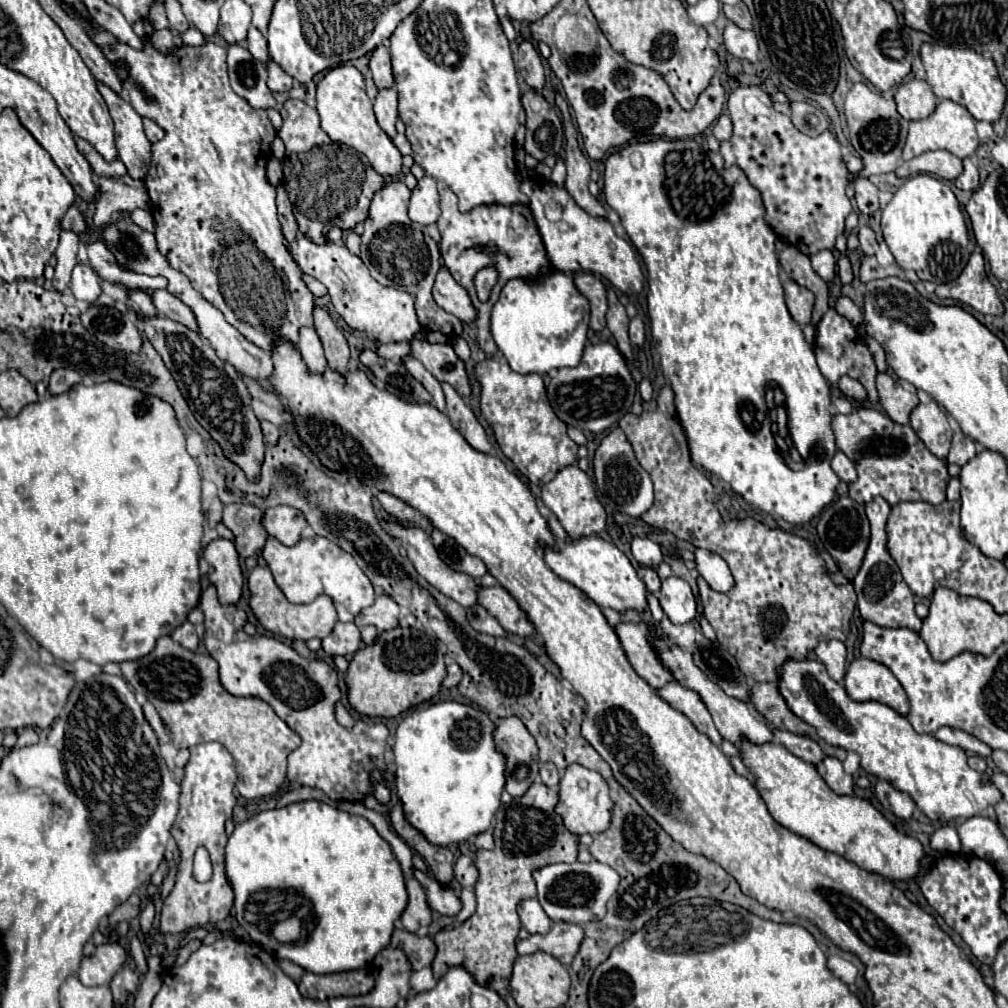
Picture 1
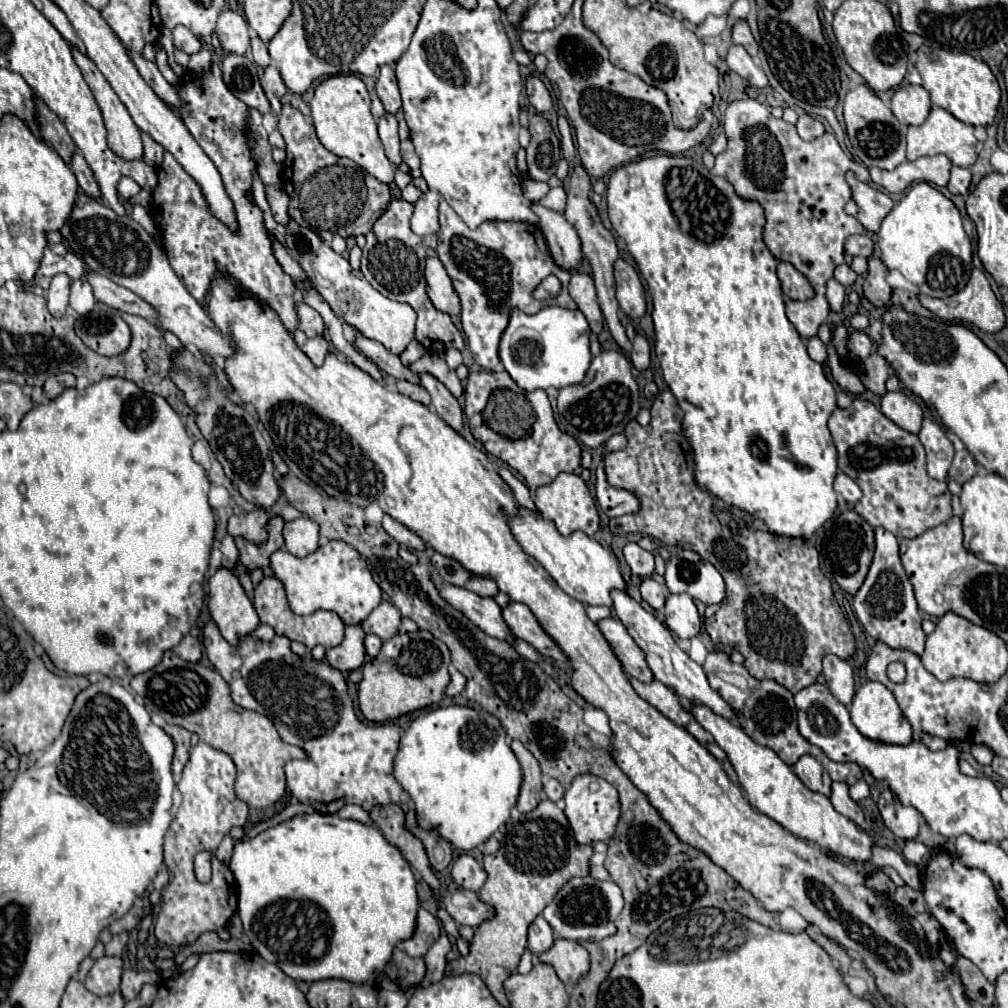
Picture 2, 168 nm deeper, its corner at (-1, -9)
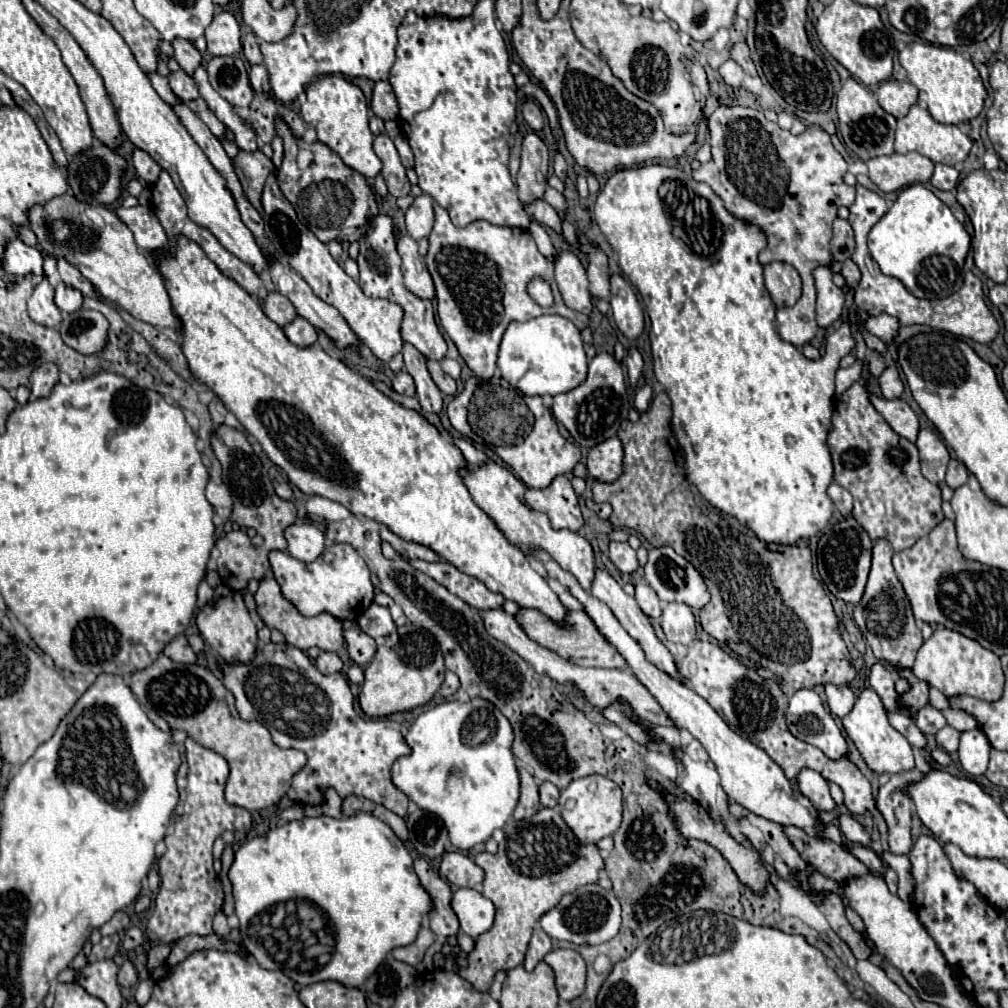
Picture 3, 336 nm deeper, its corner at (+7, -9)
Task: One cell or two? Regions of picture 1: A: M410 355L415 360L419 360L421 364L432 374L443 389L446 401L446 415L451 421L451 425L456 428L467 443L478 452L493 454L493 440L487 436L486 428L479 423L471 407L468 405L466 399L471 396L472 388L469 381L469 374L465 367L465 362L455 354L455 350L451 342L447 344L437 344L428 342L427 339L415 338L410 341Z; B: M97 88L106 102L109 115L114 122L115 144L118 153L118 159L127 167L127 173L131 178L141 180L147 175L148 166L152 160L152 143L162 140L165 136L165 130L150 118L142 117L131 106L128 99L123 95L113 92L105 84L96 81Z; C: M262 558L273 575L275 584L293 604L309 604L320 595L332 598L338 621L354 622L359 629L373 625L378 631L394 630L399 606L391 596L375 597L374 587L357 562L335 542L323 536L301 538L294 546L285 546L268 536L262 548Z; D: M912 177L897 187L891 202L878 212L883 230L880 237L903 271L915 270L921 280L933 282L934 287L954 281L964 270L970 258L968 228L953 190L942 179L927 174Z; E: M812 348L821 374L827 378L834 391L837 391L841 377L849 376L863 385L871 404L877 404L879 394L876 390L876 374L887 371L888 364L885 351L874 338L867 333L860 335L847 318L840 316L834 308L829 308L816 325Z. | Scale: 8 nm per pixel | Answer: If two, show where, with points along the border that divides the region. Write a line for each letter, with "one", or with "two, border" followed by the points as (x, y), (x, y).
A: two, border (441, 383), (449, 384), (465, 399)
B: two, border (142, 117), (143, 132), (152, 142)
C: two, border (375, 597), (353, 619), (354, 621)
D: one
E: two, border (862, 335), (861, 337), (868, 347), (878, 371)

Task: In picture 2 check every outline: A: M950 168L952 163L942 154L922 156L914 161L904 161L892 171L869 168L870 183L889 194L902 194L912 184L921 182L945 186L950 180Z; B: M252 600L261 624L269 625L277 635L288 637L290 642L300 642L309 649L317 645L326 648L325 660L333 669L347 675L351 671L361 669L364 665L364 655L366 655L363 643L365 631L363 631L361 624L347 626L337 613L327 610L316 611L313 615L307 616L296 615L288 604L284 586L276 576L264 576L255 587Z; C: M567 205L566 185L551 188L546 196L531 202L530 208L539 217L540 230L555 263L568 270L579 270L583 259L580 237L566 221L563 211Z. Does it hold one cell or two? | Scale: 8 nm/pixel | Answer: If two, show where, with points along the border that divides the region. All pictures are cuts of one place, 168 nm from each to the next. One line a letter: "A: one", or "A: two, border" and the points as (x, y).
A: one
B: two, border (347, 626), (344, 629), (344, 636), (341, 641), (327, 650)
C: two, border (536, 203), (549, 208), (562, 213)

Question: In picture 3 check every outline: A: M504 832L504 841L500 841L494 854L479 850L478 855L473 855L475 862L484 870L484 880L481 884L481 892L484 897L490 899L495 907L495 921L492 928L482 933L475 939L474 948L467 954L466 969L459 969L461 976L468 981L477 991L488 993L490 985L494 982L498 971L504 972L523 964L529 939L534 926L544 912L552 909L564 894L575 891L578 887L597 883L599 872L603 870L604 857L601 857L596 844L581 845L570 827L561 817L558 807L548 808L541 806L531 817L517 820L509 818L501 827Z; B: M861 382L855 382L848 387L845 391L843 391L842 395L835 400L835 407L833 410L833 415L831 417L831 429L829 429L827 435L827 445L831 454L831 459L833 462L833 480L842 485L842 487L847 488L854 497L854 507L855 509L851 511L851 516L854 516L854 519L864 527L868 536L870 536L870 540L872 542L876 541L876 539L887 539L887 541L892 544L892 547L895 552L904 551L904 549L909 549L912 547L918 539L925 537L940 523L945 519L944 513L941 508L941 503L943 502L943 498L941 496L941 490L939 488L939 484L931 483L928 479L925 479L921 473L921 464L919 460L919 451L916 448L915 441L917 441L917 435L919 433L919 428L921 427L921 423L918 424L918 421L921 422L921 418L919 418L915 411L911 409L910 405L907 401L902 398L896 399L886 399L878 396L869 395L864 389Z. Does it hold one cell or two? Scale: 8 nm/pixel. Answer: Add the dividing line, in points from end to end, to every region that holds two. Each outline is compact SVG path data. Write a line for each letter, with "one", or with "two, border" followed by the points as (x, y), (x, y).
A: one
B: two, border (870, 395), (869, 401), (885, 422), (894, 431), (914, 442)

